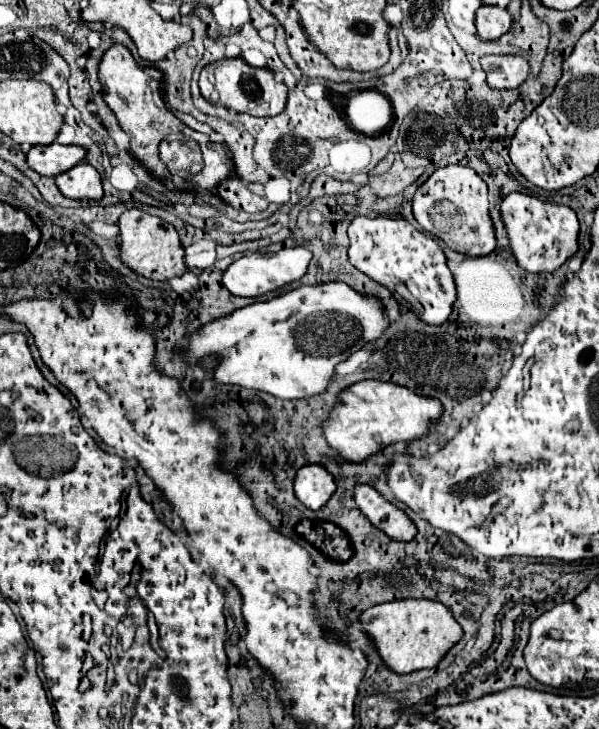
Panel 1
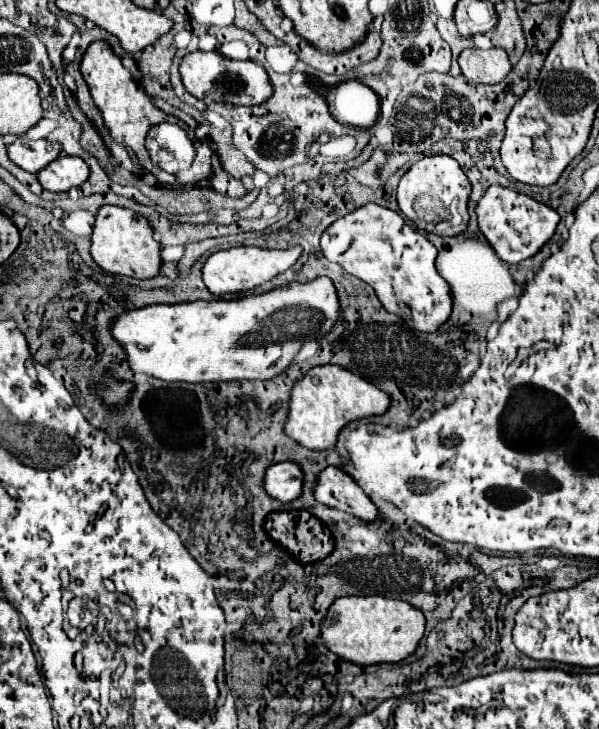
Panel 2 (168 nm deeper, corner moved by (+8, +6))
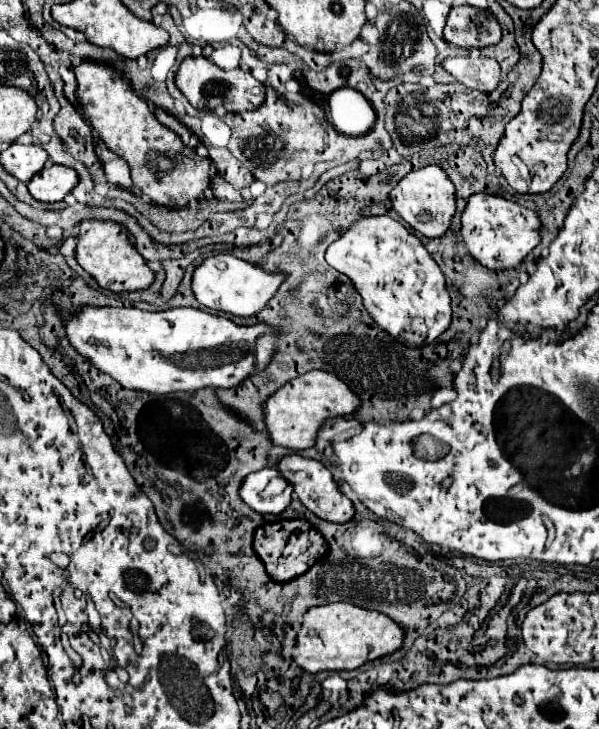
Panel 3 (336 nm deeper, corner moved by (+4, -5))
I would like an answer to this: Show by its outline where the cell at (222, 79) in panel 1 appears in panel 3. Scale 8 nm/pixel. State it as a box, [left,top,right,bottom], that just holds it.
[175,56,265,114]

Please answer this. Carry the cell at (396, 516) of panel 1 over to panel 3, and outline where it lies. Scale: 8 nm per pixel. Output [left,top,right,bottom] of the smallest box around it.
[277,454,355,524]

